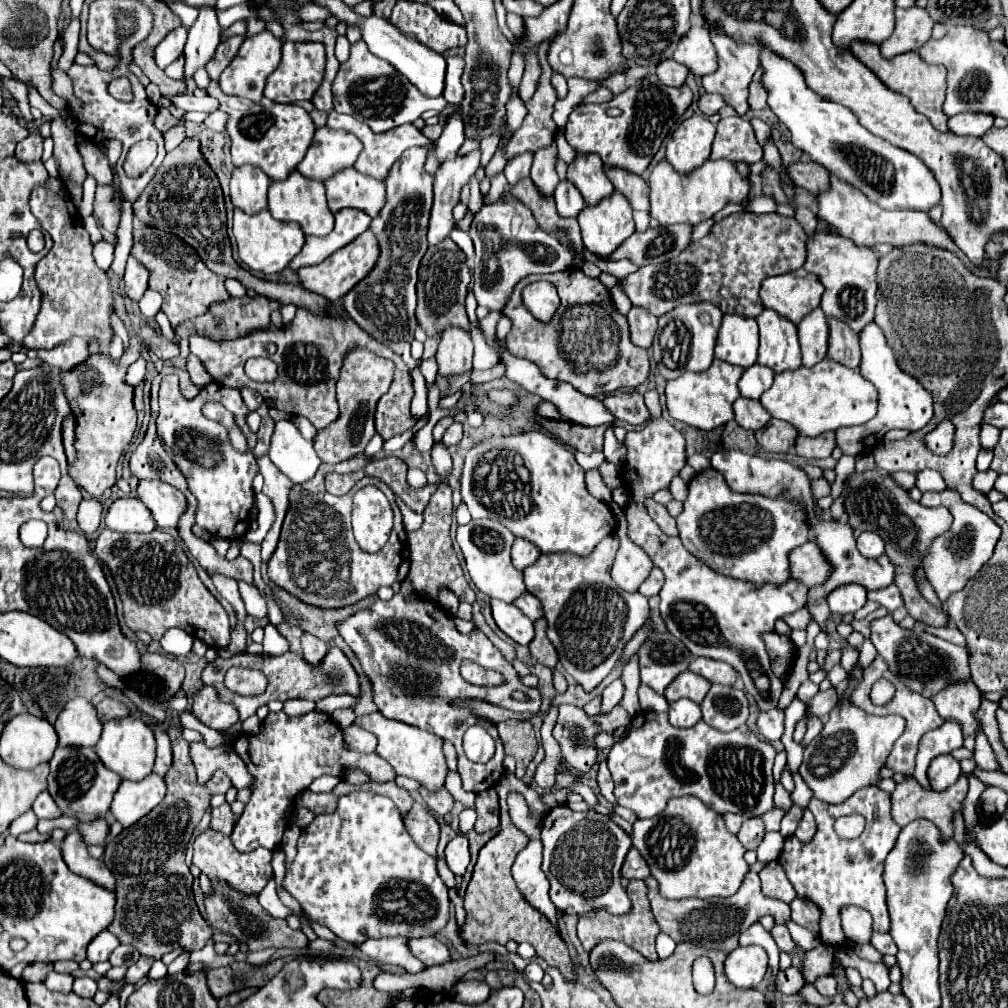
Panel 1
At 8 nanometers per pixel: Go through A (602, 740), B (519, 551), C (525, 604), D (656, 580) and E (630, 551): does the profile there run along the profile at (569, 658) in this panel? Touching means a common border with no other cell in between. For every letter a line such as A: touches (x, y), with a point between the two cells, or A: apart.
A: apart
B: touches (533, 563)
C: touches (540, 601)
D: touches (642, 594)
E: touches (613, 563)

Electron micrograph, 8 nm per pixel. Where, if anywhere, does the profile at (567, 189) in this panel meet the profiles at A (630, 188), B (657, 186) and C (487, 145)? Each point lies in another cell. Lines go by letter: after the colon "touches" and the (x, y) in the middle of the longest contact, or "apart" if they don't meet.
A: apart
B: apart
C: apart

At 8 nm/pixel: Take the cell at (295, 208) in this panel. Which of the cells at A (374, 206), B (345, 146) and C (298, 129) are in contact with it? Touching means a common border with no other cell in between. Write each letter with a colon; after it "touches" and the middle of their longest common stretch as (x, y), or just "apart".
A: touches (326, 199)
B: touches (307, 177)
C: touches (285, 178)

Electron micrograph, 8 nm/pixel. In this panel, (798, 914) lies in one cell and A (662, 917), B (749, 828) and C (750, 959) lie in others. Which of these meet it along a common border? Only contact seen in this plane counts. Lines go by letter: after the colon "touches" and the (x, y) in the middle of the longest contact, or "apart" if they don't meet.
A: touches (790, 911)
B: apart
C: apart

